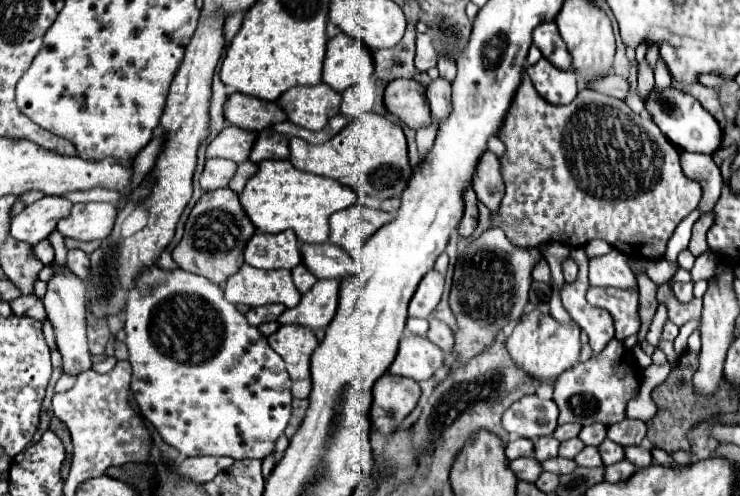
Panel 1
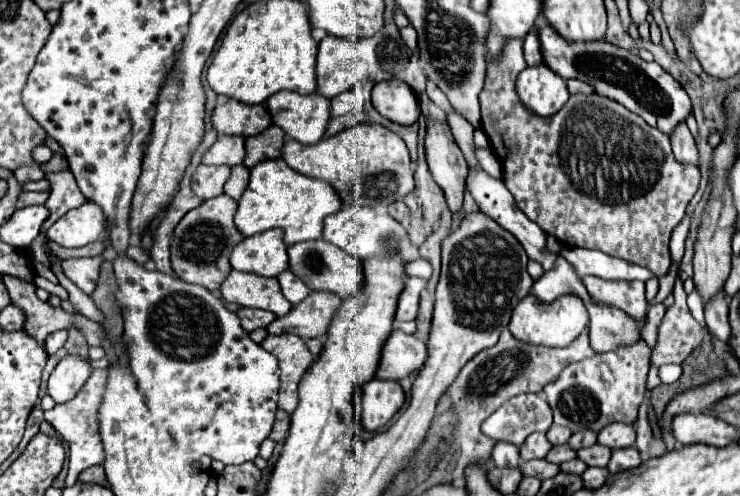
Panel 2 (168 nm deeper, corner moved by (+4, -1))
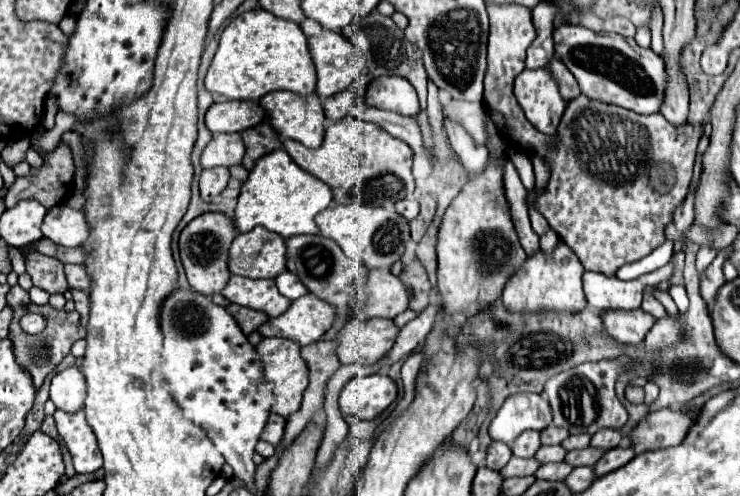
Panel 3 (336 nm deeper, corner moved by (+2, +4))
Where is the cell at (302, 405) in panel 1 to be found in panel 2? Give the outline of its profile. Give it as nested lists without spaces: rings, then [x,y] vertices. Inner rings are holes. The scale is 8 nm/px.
[[[276,411],[276,421],[274,421],[274,427],[272,427],[272,433],[270,433],[270,439],[272,441],[282,441],[286,435],[288,435],[288,429],[290,429],[290,415],[286,411]]]

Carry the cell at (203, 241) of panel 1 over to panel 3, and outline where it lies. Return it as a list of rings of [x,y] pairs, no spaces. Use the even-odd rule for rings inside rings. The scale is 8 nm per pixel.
[[[204,212],[204,214],[196,216],[180,232],[180,240],[178,240],[180,260],[182,260],[182,266],[184,266],[186,278],[196,292],[210,296],[210,294],[220,292],[226,286],[226,282],[230,278],[228,248],[230,248],[234,236],[236,236],[236,228],[234,228],[232,220],[222,212]]]

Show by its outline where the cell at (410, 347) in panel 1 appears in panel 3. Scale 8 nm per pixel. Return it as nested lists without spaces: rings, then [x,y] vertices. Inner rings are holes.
[[[352,318],[336,336],[336,354],[342,364],[372,366],[392,350],[398,332],[400,328],[388,318],[370,318],[364,322]]]

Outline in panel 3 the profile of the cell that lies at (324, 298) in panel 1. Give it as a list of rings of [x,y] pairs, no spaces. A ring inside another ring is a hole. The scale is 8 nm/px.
[[[306,294],[298,300],[292,302],[292,306],[276,316],[276,318],[270,318],[266,324],[262,324],[258,328],[258,332],[262,336],[276,336],[276,338],[294,338],[296,342],[300,342],[302,346],[310,344],[310,342],[316,342],[322,338],[322,334],[332,326],[334,322],[334,306],[330,306],[328,302],[322,302],[322,298],[314,298],[314,294]]]

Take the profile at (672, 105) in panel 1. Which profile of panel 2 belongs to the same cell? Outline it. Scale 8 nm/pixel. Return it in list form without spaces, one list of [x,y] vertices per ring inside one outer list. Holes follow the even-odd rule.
[[[550,25],[542,27],[540,31],[540,43],[542,43],[542,55],[544,63],[556,71],[562,79],[580,79],[594,87],[596,93],[602,97],[608,97],[632,113],[640,115],[648,125],[664,131],[666,135],[672,135],[676,123],[686,121],[686,115],[692,111],[692,103],[688,101],[686,91],[682,85],[666,73],[658,63],[646,63],[638,55],[632,55],[630,51],[612,45],[608,41],[586,41],[586,43],[570,43],[562,35],[558,35]]]

